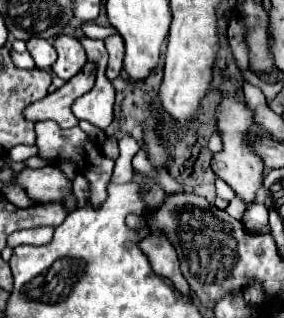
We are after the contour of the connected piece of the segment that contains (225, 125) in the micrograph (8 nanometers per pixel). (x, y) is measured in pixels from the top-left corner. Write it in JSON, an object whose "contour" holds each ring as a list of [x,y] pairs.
{"contour":[[[225,98],[219,104],[217,110],[217,122],[219,122],[219,132],[221,132],[221,140],[223,140],[223,150],[221,154],[213,156],[211,168],[213,172],[225,180],[233,192],[243,200],[243,202],[255,202],[257,200],[257,192],[263,188],[263,162],[259,162],[259,158],[255,158],[255,154],[251,154],[247,144],[247,136],[249,136],[249,128],[253,126],[253,112],[247,104],[235,100],[235,98]]]}

